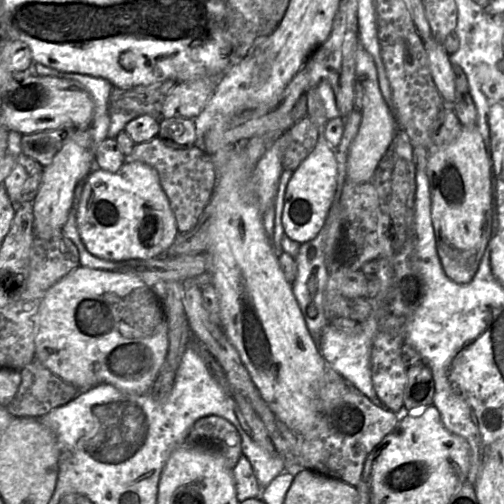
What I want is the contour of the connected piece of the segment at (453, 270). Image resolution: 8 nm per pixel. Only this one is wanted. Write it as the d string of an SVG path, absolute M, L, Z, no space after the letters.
M478 125L462 127L450 144L427 150L438 254L446 275L457 284L467 284L477 273L491 236L494 161L492 166Z

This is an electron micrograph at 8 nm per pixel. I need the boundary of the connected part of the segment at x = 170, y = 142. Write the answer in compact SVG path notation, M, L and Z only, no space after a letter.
M181 117L160 119L157 137L170 148L184 149L191 147L197 144L195 121Z

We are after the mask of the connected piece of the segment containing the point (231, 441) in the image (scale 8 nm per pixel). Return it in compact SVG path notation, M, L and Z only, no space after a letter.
M217 416L198 419L190 428L185 444L216 448L224 455L230 469L241 456L241 439L237 430Z

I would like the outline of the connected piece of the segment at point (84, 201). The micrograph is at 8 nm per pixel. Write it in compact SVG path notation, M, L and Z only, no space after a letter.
M126 161L117 172L94 168L84 180L77 227L87 250L109 261L146 260L165 254L179 231L157 171L139 161Z

